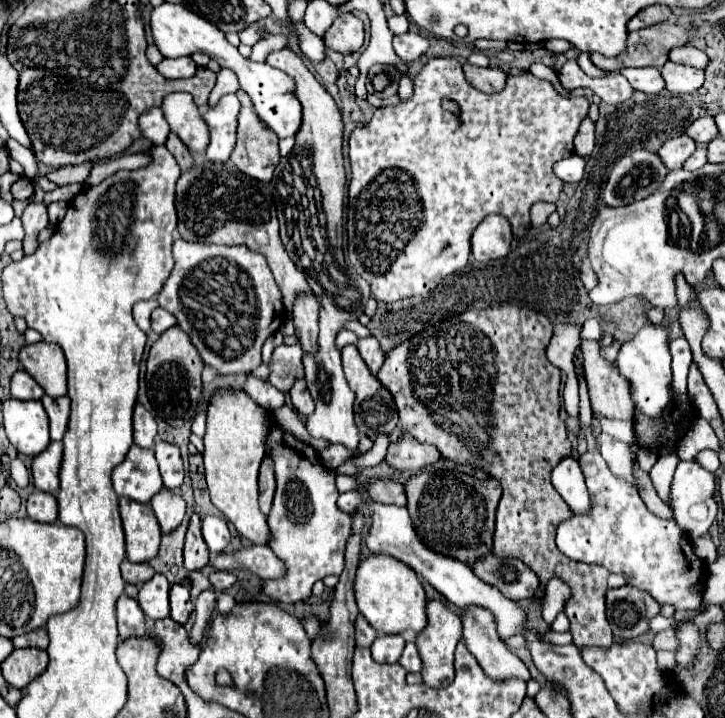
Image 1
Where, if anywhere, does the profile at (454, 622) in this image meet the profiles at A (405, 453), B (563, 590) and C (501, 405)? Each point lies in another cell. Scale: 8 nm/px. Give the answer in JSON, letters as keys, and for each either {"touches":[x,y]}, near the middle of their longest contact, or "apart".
{"A":"apart","B":"apart","C":"apart"}

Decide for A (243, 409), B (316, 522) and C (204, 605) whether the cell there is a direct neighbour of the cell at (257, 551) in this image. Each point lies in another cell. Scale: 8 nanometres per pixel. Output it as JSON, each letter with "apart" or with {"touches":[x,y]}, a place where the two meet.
{"A":{"touches":[258,544]},"B":{"touches":[281,559]},"C":"apart"}

